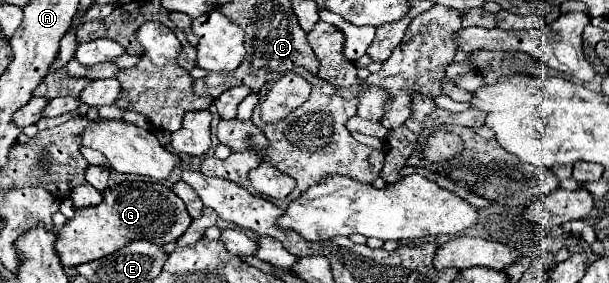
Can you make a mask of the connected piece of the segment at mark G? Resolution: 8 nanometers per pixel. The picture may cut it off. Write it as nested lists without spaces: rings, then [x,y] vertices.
[[[125,181],[115,187],[109,187],[103,193],[103,203],[97,207],[77,209],[75,217],[65,223],[59,231],[55,249],[61,257],[63,267],[77,267],[107,255],[117,253],[129,241],[145,239],[157,245],[177,241],[191,225],[191,215],[185,209],[185,203],[161,183],[145,181]]]

